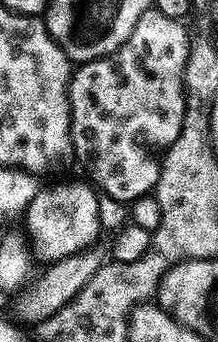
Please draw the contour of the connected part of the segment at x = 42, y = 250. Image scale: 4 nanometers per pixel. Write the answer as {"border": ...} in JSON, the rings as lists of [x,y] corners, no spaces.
{"border":[[[83,183],[44,186],[24,211],[25,229],[34,253],[43,260],[41,262],[52,263],[96,244],[96,238],[103,229],[99,217],[98,192],[90,184]]]}

